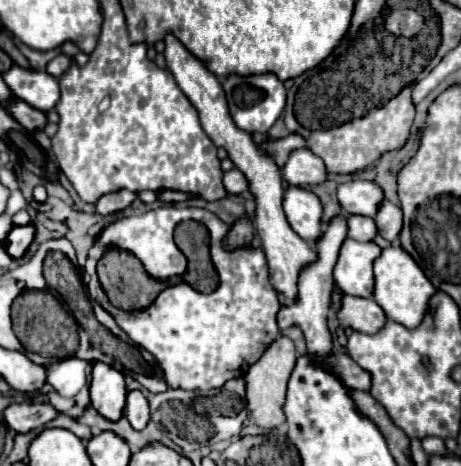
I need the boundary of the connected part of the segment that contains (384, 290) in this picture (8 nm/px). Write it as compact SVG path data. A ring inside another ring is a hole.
M388 246L382 250L382 254L374 260L374 300L378 306L384 310L384 314L406 326L406 328L416 328L428 308L430 296L436 292L436 288L430 284L430 280L424 276L420 266L402 250L402 246Z

